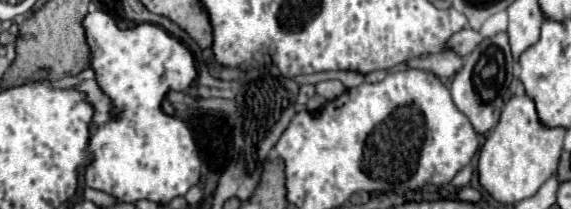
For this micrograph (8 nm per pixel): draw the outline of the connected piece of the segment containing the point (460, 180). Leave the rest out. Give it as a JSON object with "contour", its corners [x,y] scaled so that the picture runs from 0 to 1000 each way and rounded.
{"contour":[[[814,794],[797,852],[793,852],[793,890],[797,900],[811,900],[811,890],[818,890],[821,880],[821,861],[825,861],[825,842],[828,842],[828,794]]]}

